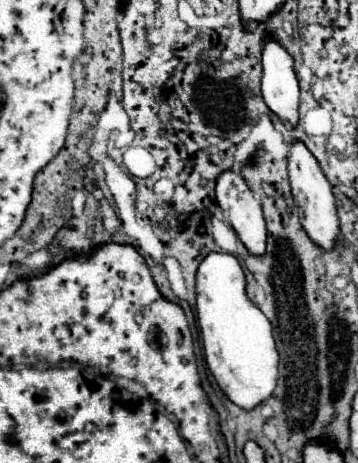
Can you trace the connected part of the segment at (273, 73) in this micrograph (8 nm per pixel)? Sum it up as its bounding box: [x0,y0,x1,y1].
[261,34,299,126]

